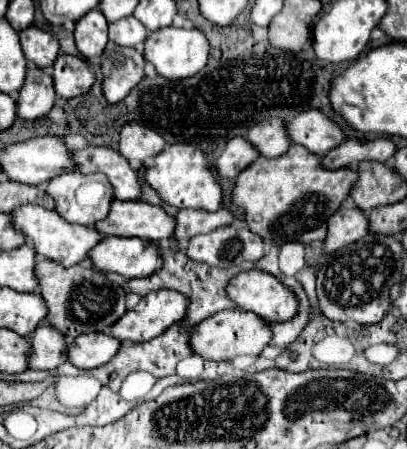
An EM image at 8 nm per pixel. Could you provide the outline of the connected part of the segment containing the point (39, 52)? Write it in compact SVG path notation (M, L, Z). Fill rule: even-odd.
M29 26L19 32L21 47L27 60L31 60L37 68L49 68L59 56L59 40L51 32L45 32L37 26Z

